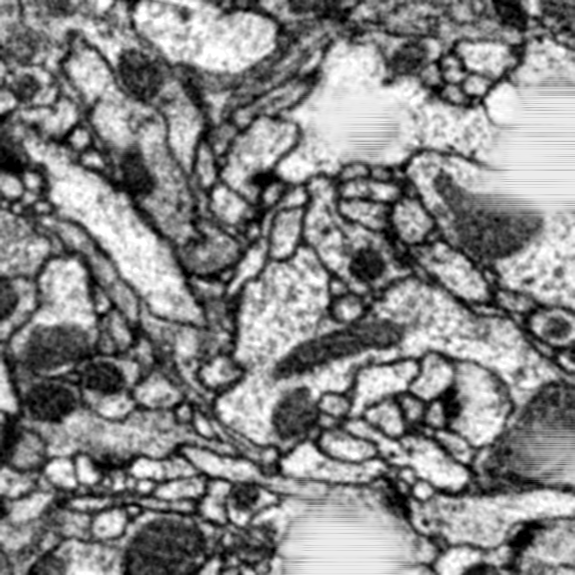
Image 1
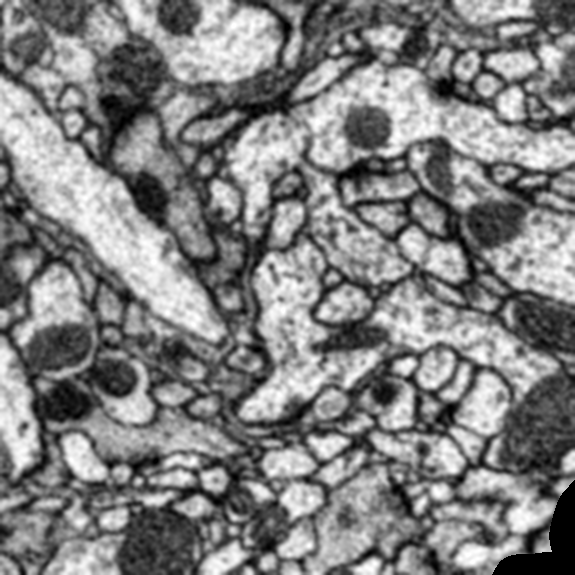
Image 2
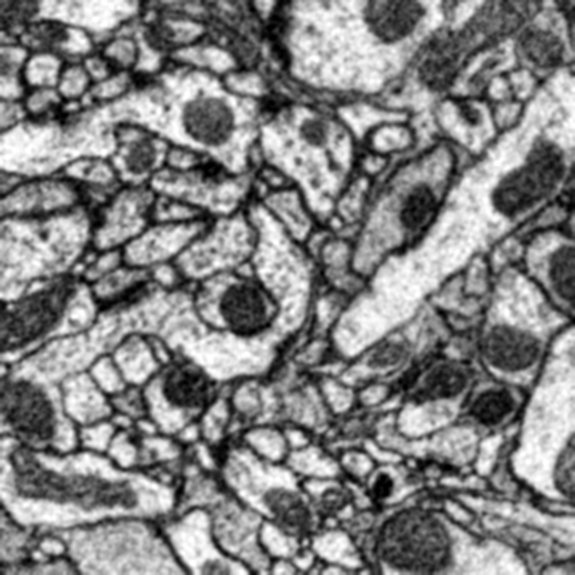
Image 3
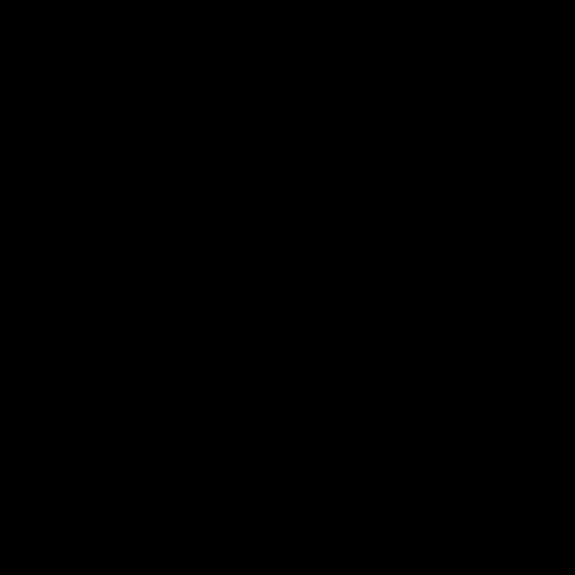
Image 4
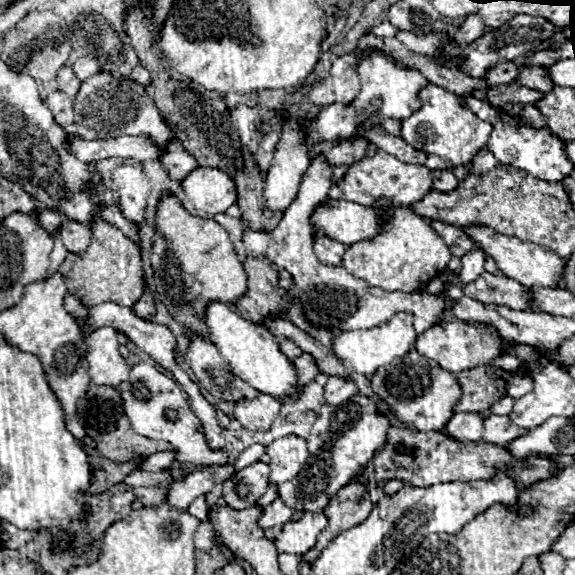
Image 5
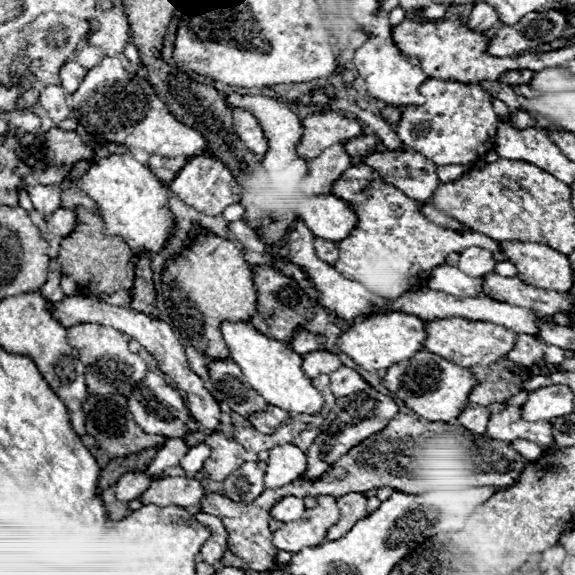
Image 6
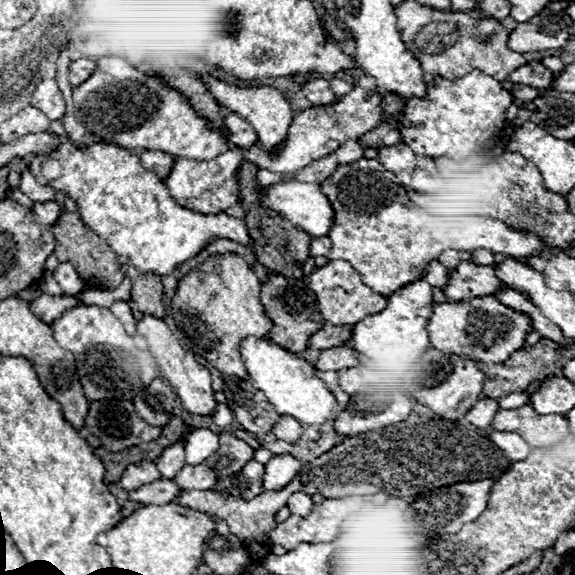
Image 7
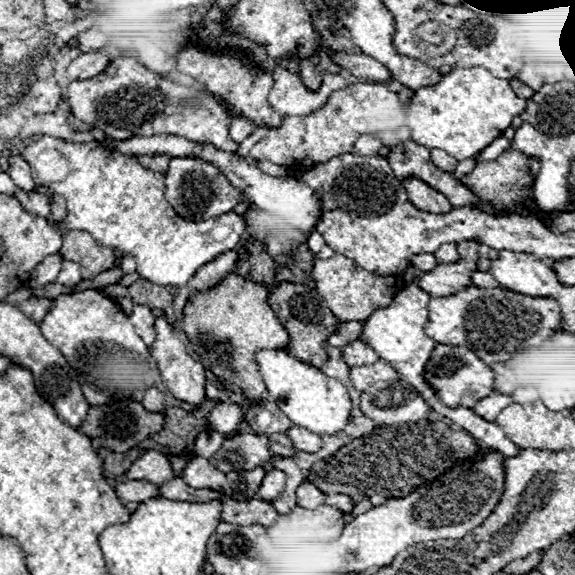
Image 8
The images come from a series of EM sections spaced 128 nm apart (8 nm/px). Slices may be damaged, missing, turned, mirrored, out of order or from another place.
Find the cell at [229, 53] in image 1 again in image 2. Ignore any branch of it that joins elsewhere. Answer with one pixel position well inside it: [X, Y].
[206, 37]

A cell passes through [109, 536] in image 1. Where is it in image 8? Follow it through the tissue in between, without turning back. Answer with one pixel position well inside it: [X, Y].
[153, 467]

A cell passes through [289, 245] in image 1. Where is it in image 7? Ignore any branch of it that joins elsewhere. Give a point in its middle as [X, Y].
[265, 107]

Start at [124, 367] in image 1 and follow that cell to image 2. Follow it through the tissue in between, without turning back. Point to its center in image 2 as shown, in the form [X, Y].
[125, 391]

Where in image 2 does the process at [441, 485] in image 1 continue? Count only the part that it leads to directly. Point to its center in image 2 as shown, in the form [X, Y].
[435, 455]

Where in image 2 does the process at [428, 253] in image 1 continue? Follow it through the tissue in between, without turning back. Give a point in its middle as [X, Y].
[446, 260]

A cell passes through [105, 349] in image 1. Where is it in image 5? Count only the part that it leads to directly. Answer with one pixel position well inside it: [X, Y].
[145, 309]

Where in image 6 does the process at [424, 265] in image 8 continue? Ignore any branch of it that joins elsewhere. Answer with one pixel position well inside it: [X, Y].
[446, 278]

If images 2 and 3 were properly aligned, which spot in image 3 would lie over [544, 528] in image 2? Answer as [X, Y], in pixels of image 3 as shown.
[30, 528]

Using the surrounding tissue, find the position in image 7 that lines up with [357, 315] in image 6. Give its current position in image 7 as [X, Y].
[357, 315]

